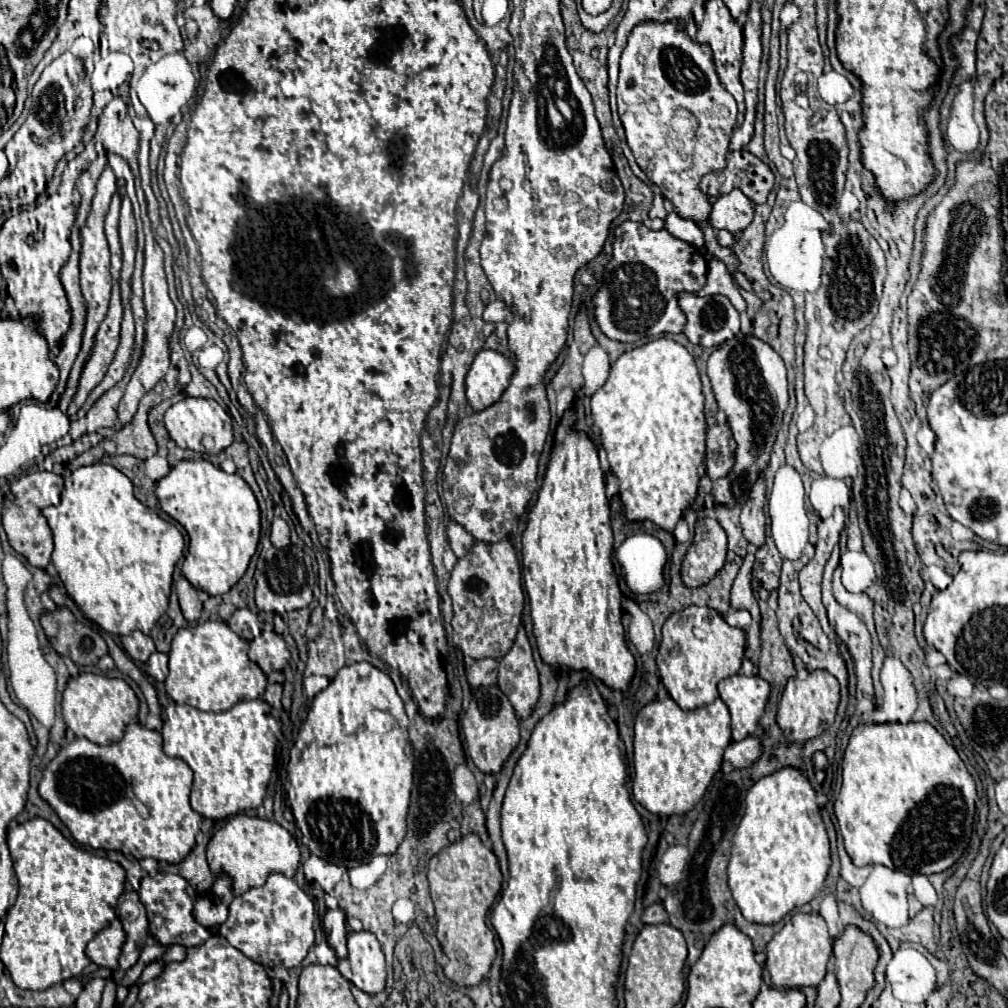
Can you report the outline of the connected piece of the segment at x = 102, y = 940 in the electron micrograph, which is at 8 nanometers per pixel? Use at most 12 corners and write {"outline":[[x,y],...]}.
{"outline":[[120,920],[100,930],[86,956],[104,968],[118,968],[126,942]]}

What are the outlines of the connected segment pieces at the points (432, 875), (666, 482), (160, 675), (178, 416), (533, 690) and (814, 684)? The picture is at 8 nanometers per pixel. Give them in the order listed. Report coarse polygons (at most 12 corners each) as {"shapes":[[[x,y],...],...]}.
{"shapes":[[[468,834],[430,860],[444,976],[476,986],[496,958],[486,920],[498,858]],[[670,338],[594,392],[628,522],[674,532],[698,494],[704,394]],[[154,652],[146,672],[164,682],[168,676],[168,654]],[[184,398],[164,424],[180,448],[200,454],[212,436],[220,454],[232,444],[232,418],[214,400]],[[524,628],[500,660],[498,688],[520,720],[538,702],[538,670]],[[828,670],[788,678],[778,702],[786,740],[804,744],[836,716]]]}

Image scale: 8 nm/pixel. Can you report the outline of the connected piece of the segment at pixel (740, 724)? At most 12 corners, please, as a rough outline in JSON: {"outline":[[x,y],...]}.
{"outline":[[734,674],[718,684],[732,716],[744,740],[764,714],[770,684]]}

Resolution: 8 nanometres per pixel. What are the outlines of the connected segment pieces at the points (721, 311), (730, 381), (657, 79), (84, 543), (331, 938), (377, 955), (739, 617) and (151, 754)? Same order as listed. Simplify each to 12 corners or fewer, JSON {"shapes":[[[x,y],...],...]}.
{"shapes":[[[678,296],[688,318],[684,334],[716,346],[740,330],[726,296]],[[754,336],[710,354],[738,444],[718,504],[742,506],[788,406],[786,368]],[[636,26],[618,114],[638,166],[694,222],[736,100],[712,52]],[[112,464],[42,510],[102,630],[148,634],[184,536]],[[324,916],[324,932],[338,960],[346,958],[346,916]],[[372,932],[348,934],[352,984],[378,994],[386,964]],[[744,610],[732,612],[726,618],[730,626],[746,630],[750,614]],[[138,722],[76,738],[38,794],[92,850],[180,864],[192,770]]]}

